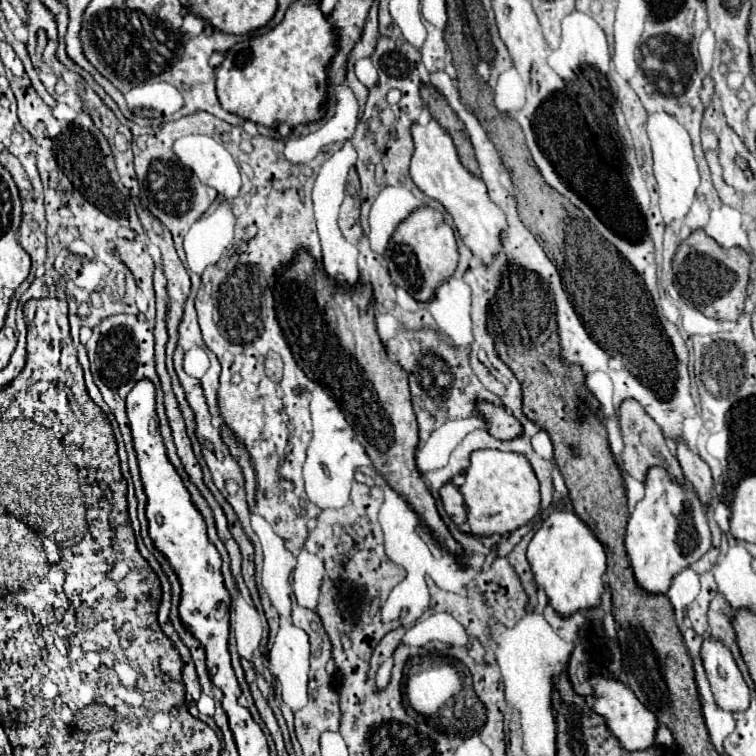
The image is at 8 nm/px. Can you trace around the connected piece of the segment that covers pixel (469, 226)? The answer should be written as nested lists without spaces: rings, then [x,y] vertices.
[[[432,118],[426,126],[412,124],[414,154],[410,164],[410,176],[414,184],[430,198],[438,200],[452,216],[464,244],[484,262],[490,264],[500,248],[500,232],[506,228],[502,210],[488,198],[486,184],[480,176],[472,174],[462,162],[452,142],[452,136]]]

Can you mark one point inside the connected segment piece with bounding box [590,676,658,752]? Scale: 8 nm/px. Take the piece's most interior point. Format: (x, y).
(635, 727)

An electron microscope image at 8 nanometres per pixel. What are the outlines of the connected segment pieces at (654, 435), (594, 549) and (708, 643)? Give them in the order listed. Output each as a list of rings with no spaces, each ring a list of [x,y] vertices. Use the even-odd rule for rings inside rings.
[[[632,398],[624,400],[618,408],[618,426],[620,426],[620,436],[624,442],[624,450],[622,450],[622,460],[624,460],[624,470],[636,478],[636,480],[644,480],[646,478],[646,470],[650,466],[664,466],[676,480],[682,480],[682,470],[678,460],[672,456],[668,442],[664,440],[664,432],[660,430],[660,426],[648,416],[648,412]]]
[[[566,498],[558,500],[554,512],[542,522],[528,544],[528,562],[538,586],[546,590],[548,602],[562,616],[576,612],[580,608],[590,608],[600,604],[600,594],[604,590],[602,576],[606,572],[604,546],[592,534],[590,526],[568,508]]]
[[[712,636],[702,642],[702,662],[712,686],[716,704],[726,712],[740,712],[748,708],[750,688],[746,686],[732,652]]]

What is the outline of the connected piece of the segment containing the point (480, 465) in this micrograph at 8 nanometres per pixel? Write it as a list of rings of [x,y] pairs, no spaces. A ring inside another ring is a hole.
[[[476,450],[472,454],[470,468],[466,470],[466,482],[458,486],[468,510],[468,524],[474,536],[508,534],[530,522],[540,506],[538,480],[528,460],[514,452],[502,450]]]

